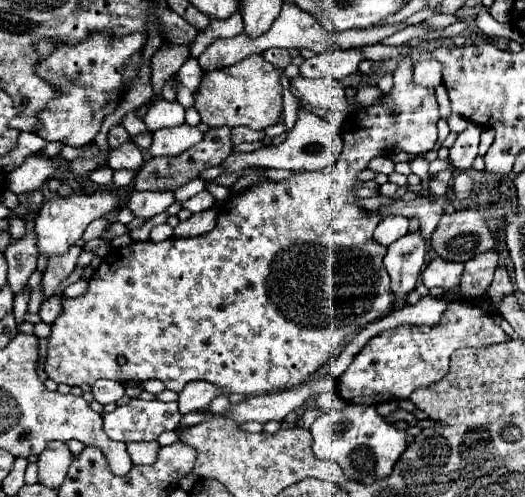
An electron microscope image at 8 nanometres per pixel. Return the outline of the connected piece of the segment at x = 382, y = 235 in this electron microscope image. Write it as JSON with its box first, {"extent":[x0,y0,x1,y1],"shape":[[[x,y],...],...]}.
{"extent":[374,216,408,246],"shape":[[[386,216],[380,220],[380,224],[374,230],[374,242],[382,246],[390,246],[398,238],[408,234],[408,218],[404,216]]]}

